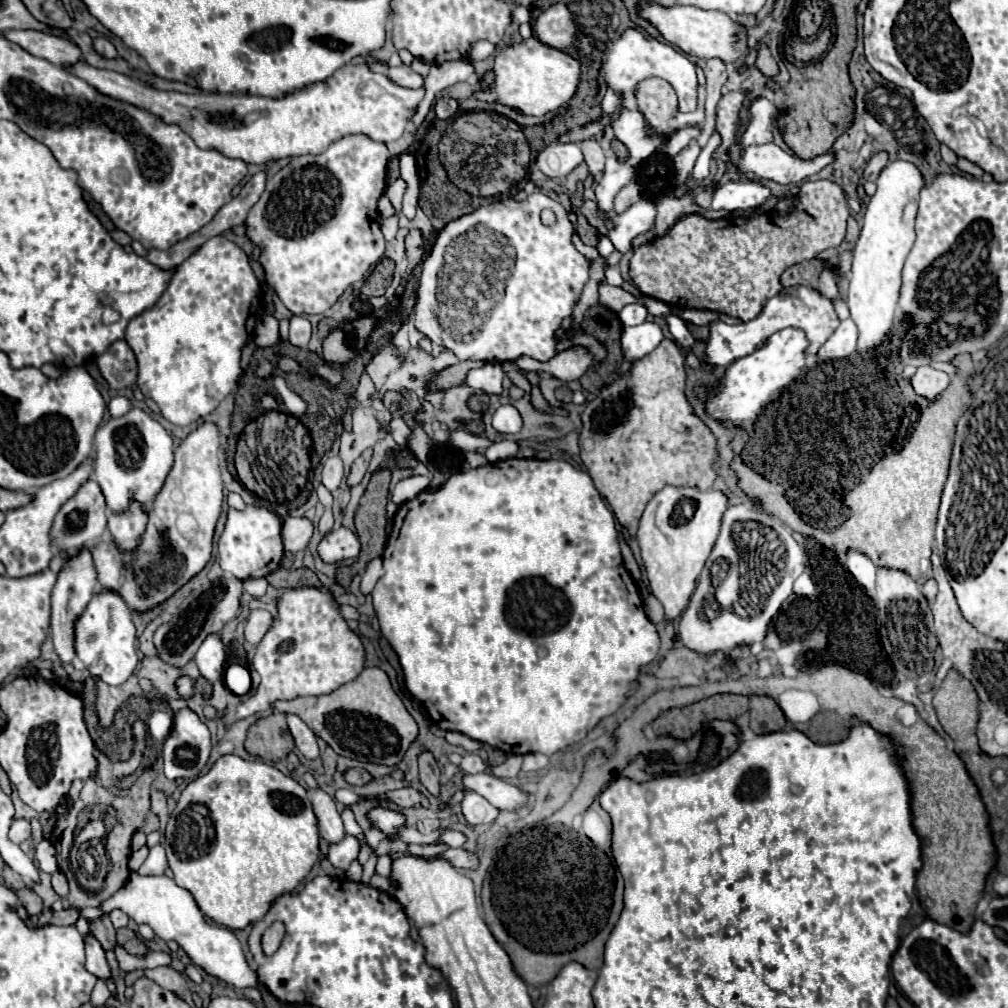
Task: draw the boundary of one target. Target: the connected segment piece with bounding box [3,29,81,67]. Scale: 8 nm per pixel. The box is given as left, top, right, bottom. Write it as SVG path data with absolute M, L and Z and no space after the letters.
M7 31L3 33L9 41L21 45L29 53L43 57L61 67L73 67L81 59L81 49L67 37L49 35L43 31Z

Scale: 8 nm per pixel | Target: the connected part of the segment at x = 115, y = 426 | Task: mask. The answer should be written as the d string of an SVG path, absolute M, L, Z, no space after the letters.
M133 407L127 415L109 419L97 429L95 435L95 461L93 475L103 489L107 507L115 513L129 507L131 501L143 501L145 509L151 507L153 497L163 487L163 481L173 465L173 439L143 409Z

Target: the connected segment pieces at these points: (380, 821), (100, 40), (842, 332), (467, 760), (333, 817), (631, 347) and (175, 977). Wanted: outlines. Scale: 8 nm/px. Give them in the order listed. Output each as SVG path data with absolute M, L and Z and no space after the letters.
M381 805L369 813L369 821L373 821L375 827L381 829L381 831L385 831L387 835L395 835L403 827L403 823L405 823L405 819L403 819L401 813L389 811L389 809L381 807Z
M95 37L95 39L93 39L93 47L95 47L95 51L97 51L101 57L105 57L105 59L115 59L115 57L117 57L117 51L115 51L113 43L111 43L109 39L105 39L105 37Z
M851 319L839 323L837 331L819 347L815 359L845 359L855 353L857 345L857 327Z
M467 753L467 755L463 757L459 769L465 771L465 773L483 773L483 771L487 769L487 765L481 761L479 755L475 755L475 753Z
M317 787L311 793L311 805L313 805L315 817L317 817L317 827L319 827L321 837L327 843L337 843L339 839L343 839L345 829L343 829L341 815L337 811L335 799L329 793L325 793L321 787Z
M645 321L641 325L625 327L621 333L623 357L625 357L625 361L633 363L633 361L645 357L647 353L651 353L661 341L663 341L661 327L653 321Z
M155 967L155 969L145 969L145 977L155 981L159 987L173 991L175 995L183 995L187 991L187 983L183 975L171 967Z

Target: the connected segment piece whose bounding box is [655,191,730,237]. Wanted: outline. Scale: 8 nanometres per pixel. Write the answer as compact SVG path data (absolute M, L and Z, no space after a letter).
M687 191L683 197L673 197L664 195L657 203L657 219L655 219L655 233L665 235L669 231L669 227L681 219L685 213L701 213L707 219L721 219L729 217L730 213L726 211L707 211L701 209L695 201L691 191Z

